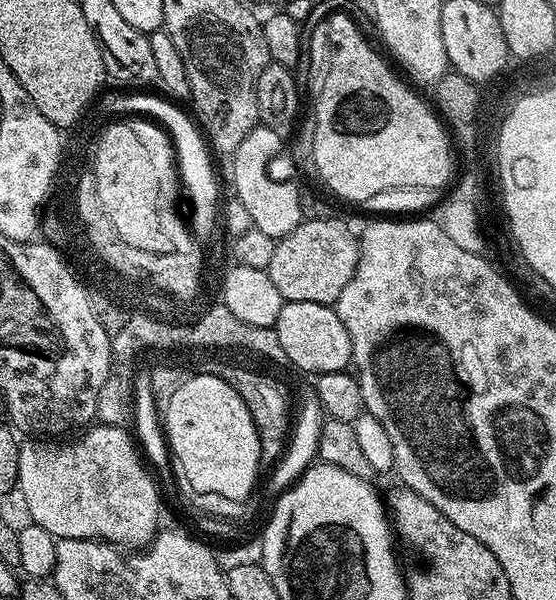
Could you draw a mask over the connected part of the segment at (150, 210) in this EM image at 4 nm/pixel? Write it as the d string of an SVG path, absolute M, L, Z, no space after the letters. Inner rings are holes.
M115 119L111 129L104 128L105 140L99 144L99 193L101 203L105 203L109 215L115 220L115 226L123 232L130 244L144 245L149 251L185 251L187 234L190 228L179 218L179 199L181 201L180 174L177 172L175 151L171 138L159 127L147 119Z

